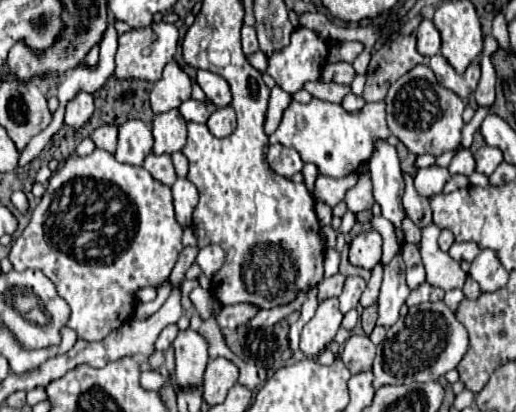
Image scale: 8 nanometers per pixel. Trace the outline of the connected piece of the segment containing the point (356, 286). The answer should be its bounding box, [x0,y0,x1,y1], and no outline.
[338,276,366,314]

